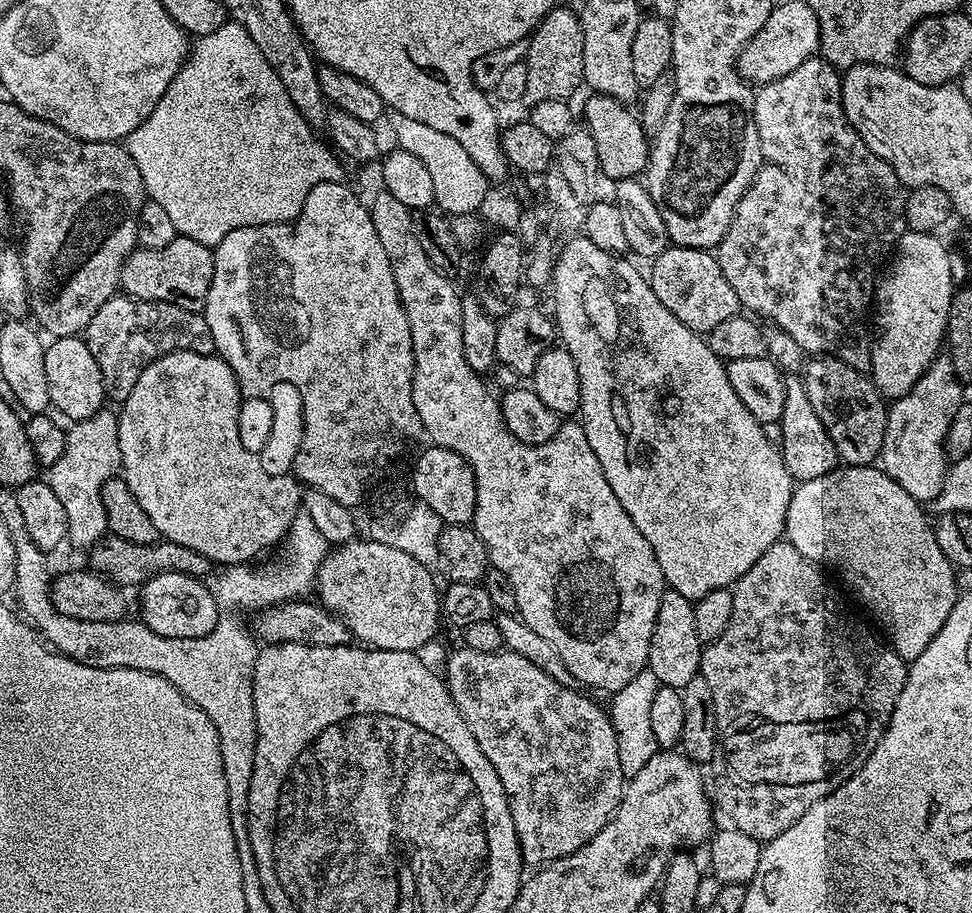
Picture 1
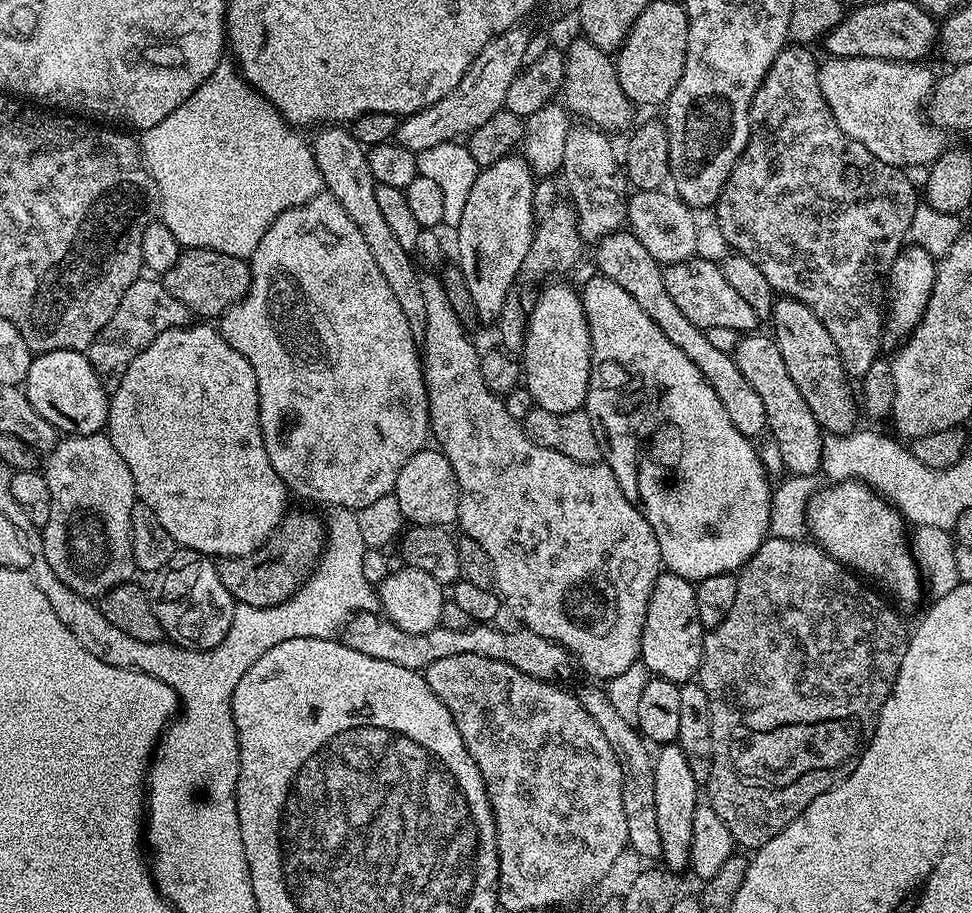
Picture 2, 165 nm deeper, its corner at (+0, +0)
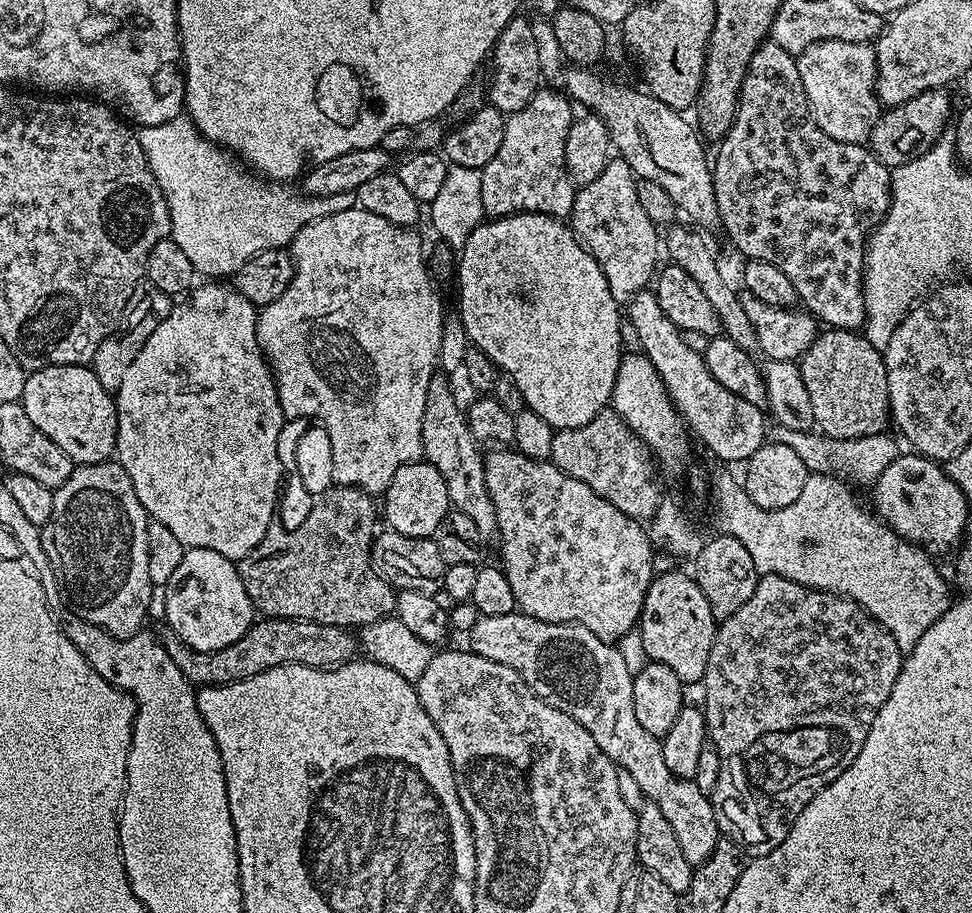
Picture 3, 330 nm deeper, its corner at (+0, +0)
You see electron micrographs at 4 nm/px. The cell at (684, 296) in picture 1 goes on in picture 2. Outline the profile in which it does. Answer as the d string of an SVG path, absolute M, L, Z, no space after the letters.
M697 254L690 260L674 262L664 268L664 281L674 306L694 322L694 326L705 329L710 326L727 326L730 330L741 334L751 334L757 331L758 317L750 305L734 291L734 286L726 282L726 274L722 274L719 263L714 259L703 260L703 255Z

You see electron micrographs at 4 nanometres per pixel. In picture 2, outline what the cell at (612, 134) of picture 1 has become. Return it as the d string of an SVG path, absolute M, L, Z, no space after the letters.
M577 38L564 52L562 100L569 113L577 112L584 119L581 121L609 134L620 132L624 127L627 129L633 123L634 105L626 98L622 82L618 82L615 59L598 46L594 46L594 42L583 38Z

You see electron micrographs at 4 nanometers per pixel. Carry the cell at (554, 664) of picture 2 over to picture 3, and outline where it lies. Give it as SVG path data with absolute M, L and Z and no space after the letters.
M517 610L510 614L497 616L480 616L474 626L466 633L467 647L482 658L490 658L490 662L502 662L502 666L510 666L530 687L542 697L547 704L570 714L598 742L598 746L616 765L648 795L647 799L655 803L666 819L674 834L678 834L678 842L686 862L698 865L706 862L717 846L720 845L722 833L716 815L712 809L709 793L698 790L695 779L683 780L680 776L670 774L666 761L662 758L661 737L647 732L638 722L634 714L634 673L626 670L626 662L622 659L619 647L606 641L598 634L586 630L581 624L555 624L542 622L533 616L525 616Z

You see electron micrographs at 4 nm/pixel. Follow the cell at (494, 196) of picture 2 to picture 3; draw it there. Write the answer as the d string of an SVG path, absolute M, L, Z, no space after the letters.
M548 86L541 87L525 108L507 117L506 138L502 140L502 147L480 174L482 206L489 217L513 216L519 212L541 212L557 218L568 218L572 215L578 188L573 184L566 164L566 138L574 123L574 108L567 95L551 90L553 89Z

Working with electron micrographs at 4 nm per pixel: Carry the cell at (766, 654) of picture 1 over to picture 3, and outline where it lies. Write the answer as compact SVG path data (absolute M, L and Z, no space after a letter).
M761 576L750 602L746 602L742 610L730 614L730 618L719 621L716 637L710 646L710 658L706 658L702 681L704 723L708 726L708 736L711 743L715 744L720 759L718 782L716 789L710 793L710 799L721 833L740 845L752 858L765 856L770 854L770 850L777 848L786 834L790 834L790 826L794 826L798 814L802 814L809 802L826 786L830 786L834 778L841 776L854 762L854 758L858 758L874 726L874 718L878 718L878 710L882 710L886 698L890 698L890 690L894 690L901 663L902 653L895 638L861 604L850 597L808 588L805 584L782 576Z

